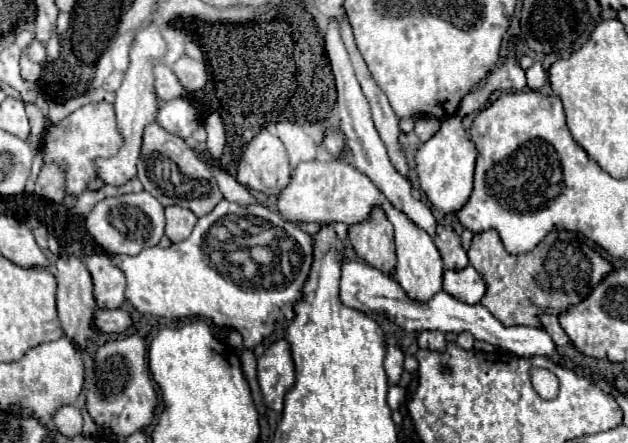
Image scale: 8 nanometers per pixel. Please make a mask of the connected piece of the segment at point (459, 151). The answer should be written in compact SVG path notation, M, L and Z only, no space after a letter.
M458 115L448 117L448 121L442 121L440 131L416 151L416 171L420 187L426 193L428 201L444 215L460 211L470 199L474 161L476 161L476 147L472 145L468 133L464 131Z

